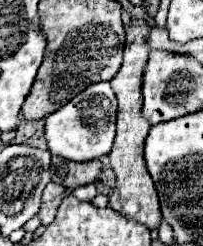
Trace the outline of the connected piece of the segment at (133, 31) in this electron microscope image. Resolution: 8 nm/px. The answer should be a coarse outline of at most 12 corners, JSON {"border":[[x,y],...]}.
{"border":[[125,27],[123,65],[111,79],[117,175],[111,209],[157,229],[163,217],[143,145],[141,77],[151,27]]}

